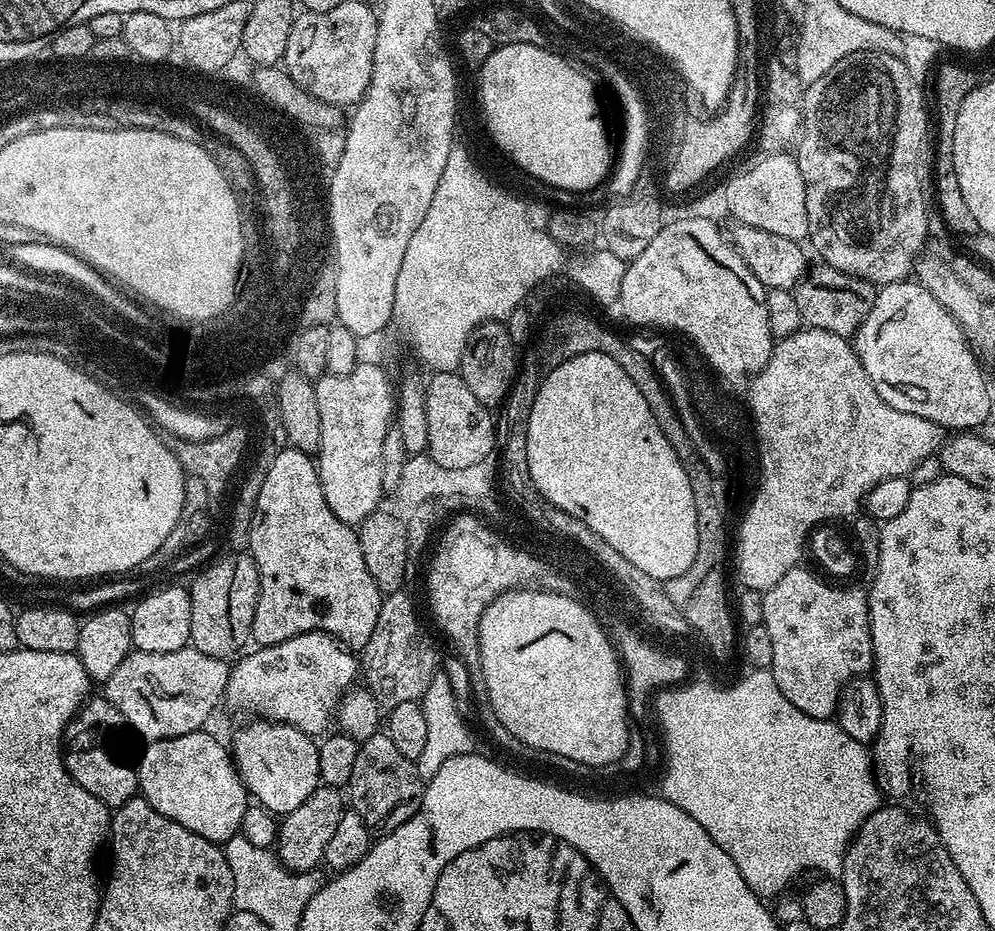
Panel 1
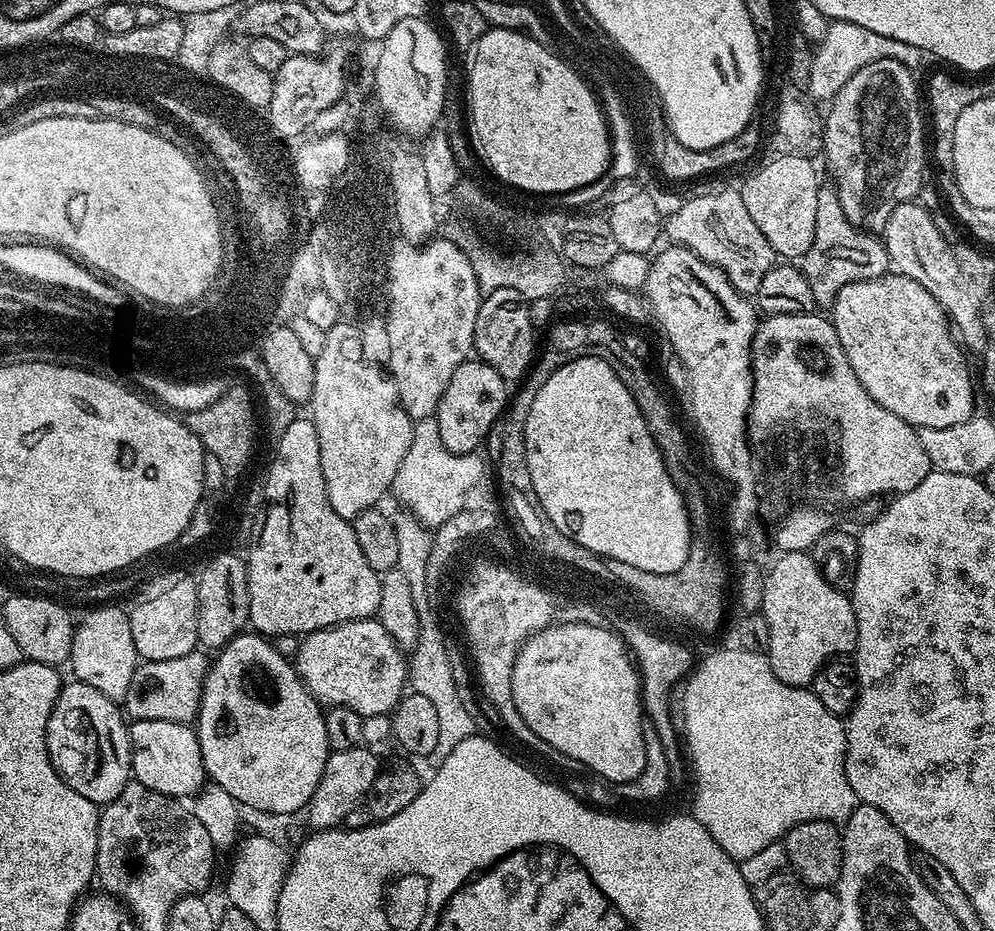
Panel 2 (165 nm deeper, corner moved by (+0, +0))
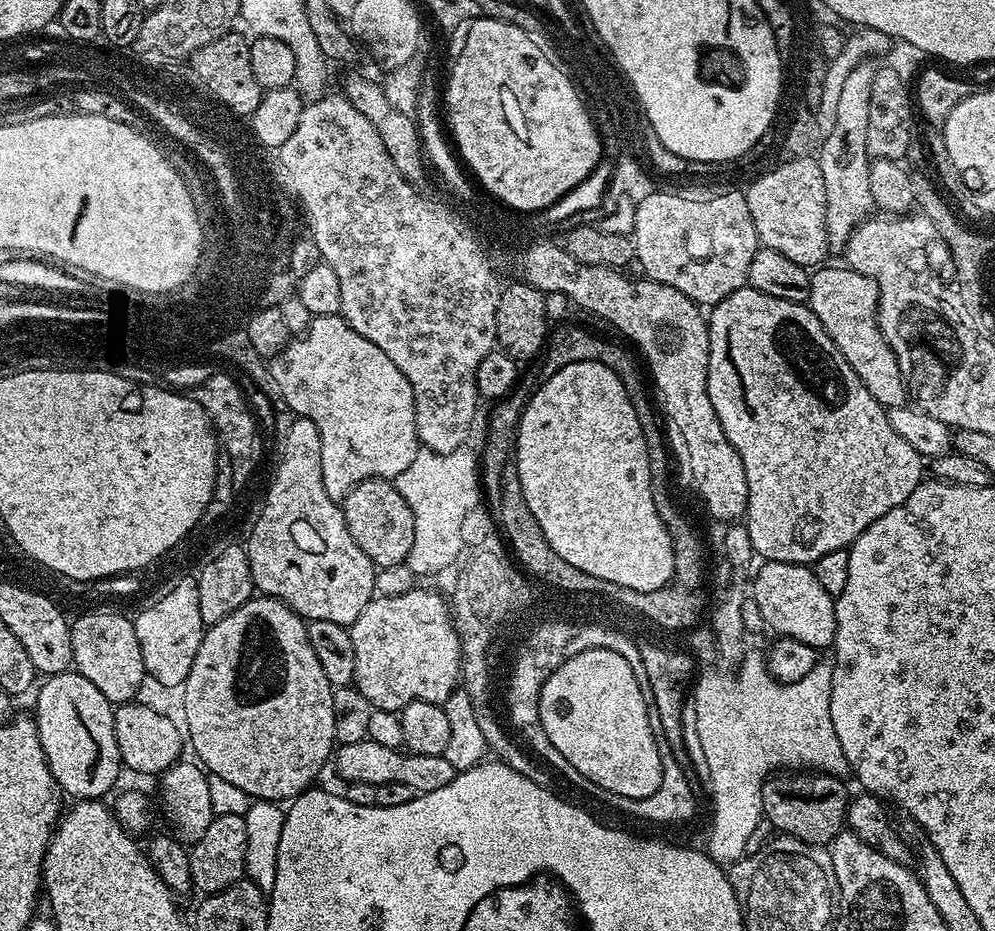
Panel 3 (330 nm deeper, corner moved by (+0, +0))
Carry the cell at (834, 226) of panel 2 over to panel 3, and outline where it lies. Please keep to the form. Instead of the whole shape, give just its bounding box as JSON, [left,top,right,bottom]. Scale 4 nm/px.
[818,59,878,253]

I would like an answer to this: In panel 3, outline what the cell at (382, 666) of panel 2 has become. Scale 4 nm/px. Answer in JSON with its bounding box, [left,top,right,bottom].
[351,588,462,714]

